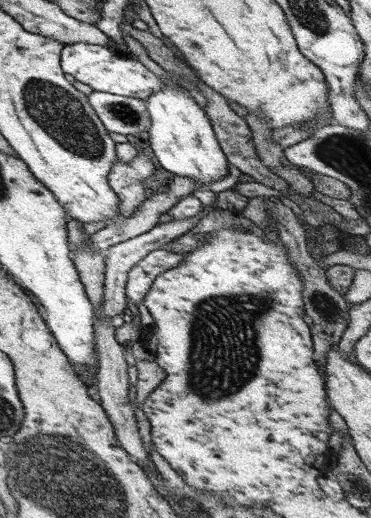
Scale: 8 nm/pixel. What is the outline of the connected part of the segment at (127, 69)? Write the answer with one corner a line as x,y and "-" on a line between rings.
87,43
64,45
60,51
60,68
63,73
71,75
75,81
89,85
92,91
144,100
162,89
162,81
137,59
130,56
121,57
105,46

